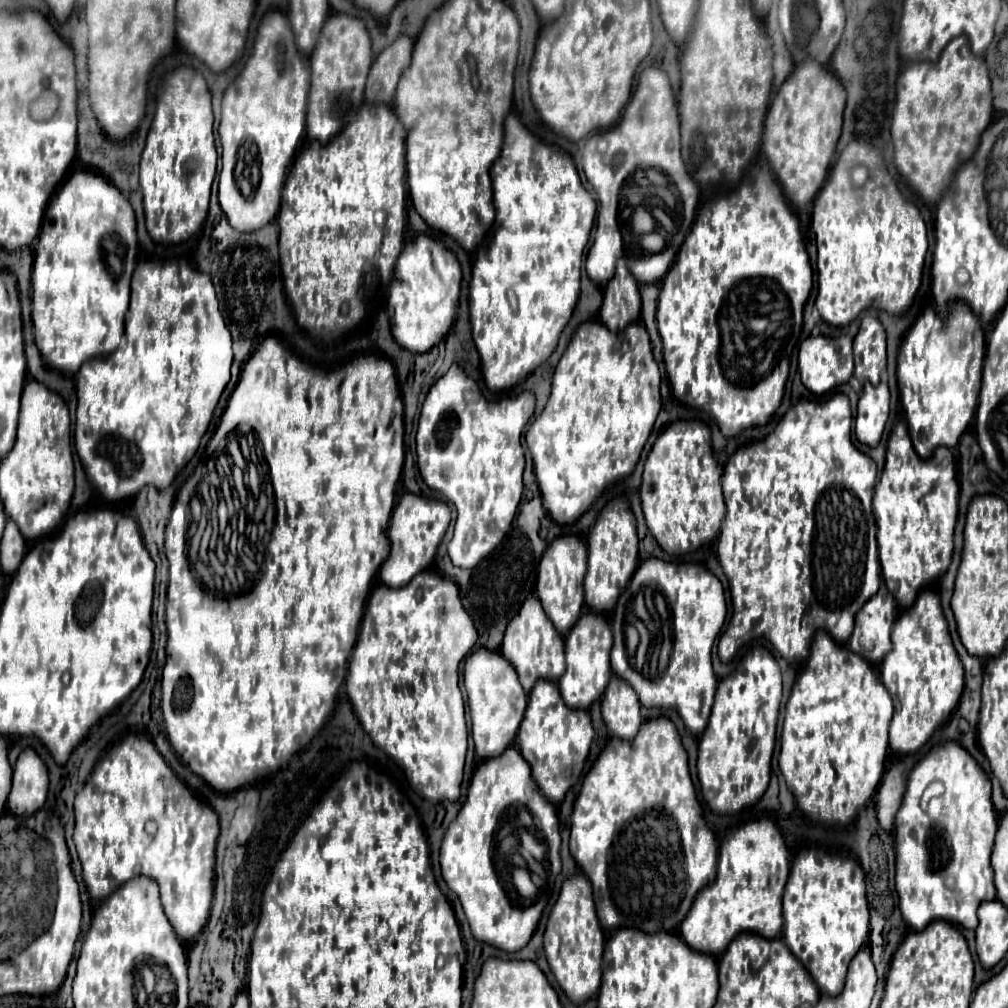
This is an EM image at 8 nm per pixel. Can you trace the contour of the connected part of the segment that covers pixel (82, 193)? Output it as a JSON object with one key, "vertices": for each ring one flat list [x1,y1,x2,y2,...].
{"vertices":[[79,170,51,198,35,246,33,328,49,368,77,374,89,358,113,354,123,338,129,284,137,262,135,214,125,196,93,172]]}

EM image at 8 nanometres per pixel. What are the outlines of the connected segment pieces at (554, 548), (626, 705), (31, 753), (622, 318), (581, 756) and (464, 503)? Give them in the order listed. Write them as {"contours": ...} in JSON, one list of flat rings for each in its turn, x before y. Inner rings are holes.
{"contours":[[[565,536,565,538,553,540,541,558,535,592,539,596,539,602,541,602,547,618,553,622,553,626,557,628,557,632,561,636,565,636,573,628,573,624,579,620,579,616,583,612,585,572,587,572,587,548,575,536]],[[613,676,607,686,601,712,611,736,621,740,633,740,643,722,641,704,635,696,635,690,617,676]],[[25,748,13,770,13,788,7,800,7,810,15,816,35,814,47,798,49,776,47,768,35,750]],[[619,260,615,268,613,280,605,288,605,300,601,306,601,322,611,332,621,332,627,324,635,322,641,312,641,296,637,288,637,280,627,272,623,260]],[[539,680,529,694,529,704,525,718,521,722,515,744,519,752,531,766,531,776,539,788,539,792,551,802,561,804,567,790,579,780,585,760,589,756,589,748,593,742,593,726,591,718,585,710,571,710,565,706,557,684,549,680],[569,768,569,776,565,770]],[[453,364,449,372,439,378,429,390,417,430,417,466,423,482,445,494,457,508,455,532,449,542,449,558,457,568,473,568,487,554,491,554,505,538,517,506,523,496,523,468,525,456,521,446,521,432,535,410,535,396,521,392,513,398,501,400,501,410,491,410,489,402,479,392,475,380,471,380,461,366]]]}

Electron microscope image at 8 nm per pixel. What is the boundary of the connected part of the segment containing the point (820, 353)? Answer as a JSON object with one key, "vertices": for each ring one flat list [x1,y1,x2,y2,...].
{"vertices":[[848,335,838,337,817,336,807,338,799,348,799,374,807,390,817,396,831,392,835,386,845,384,853,376,852,339]]}

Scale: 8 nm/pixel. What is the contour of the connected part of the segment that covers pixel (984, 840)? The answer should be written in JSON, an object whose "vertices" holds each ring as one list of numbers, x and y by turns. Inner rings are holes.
{"vertices":[[949,742,947,746,939,746,911,770,903,804,895,816,895,852,897,852,895,882,897,882,899,908,903,912,903,920,907,920,907,924,915,932,921,932,935,920,957,924,967,930,977,928,979,904,983,900,995,900,995,884,989,864,995,832,997,832,997,814,993,812,993,804,991,804,991,782,987,774,979,768,979,764,971,760,965,748,961,748,955,742],[935,780,941,780,945,784,945,794,933,798,929,802,929,810,923,810,919,804,921,794]]}

